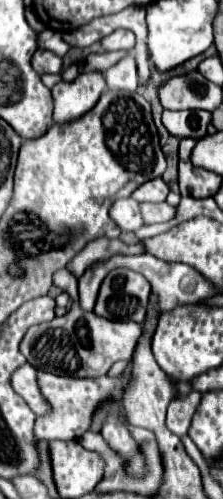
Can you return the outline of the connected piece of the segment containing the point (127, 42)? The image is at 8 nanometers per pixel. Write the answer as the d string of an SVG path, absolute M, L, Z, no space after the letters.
M115 30L101 40L105 50L131 50L135 46L135 34L131 30Z

